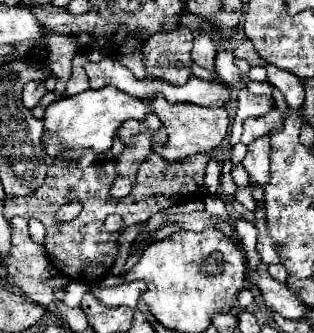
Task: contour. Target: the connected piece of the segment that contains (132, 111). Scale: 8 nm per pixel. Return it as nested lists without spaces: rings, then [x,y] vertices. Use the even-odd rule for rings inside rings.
[[[104,86],[102,90],[86,90],[76,96],[60,98],[58,102],[50,104],[44,114],[44,130],[48,132],[48,140],[46,140],[48,156],[52,156],[52,158],[60,156],[62,146],[76,152],[76,156],[86,148],[92,148],[94,152],[102,154],[112,148],[112,142],[114,142],[116,132],[122,126],[122,122],[126,122],[130,118],[144,120],[148,112],[150,110],[144,100],[130,96],[114,86]]]

